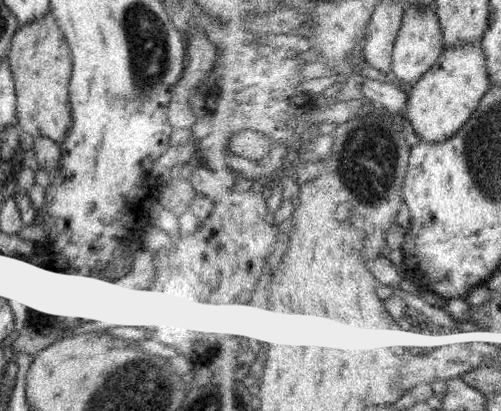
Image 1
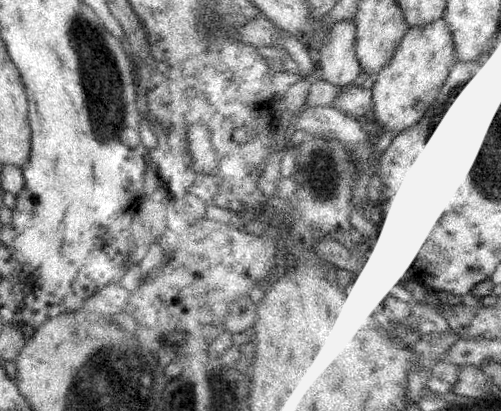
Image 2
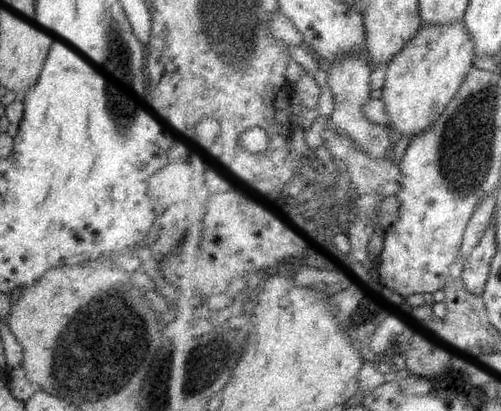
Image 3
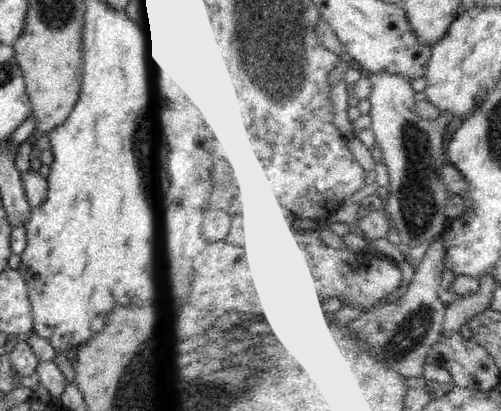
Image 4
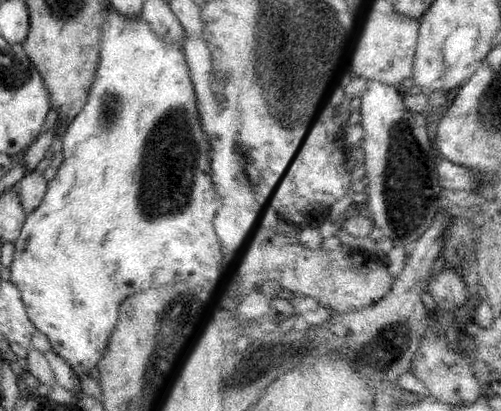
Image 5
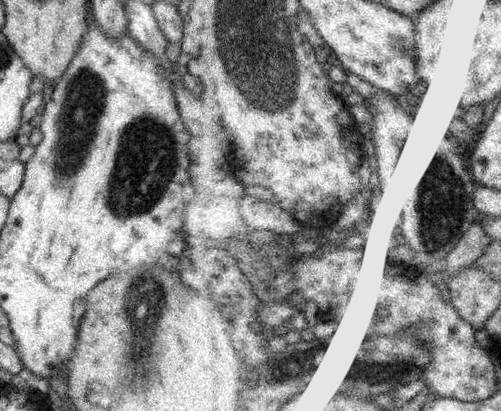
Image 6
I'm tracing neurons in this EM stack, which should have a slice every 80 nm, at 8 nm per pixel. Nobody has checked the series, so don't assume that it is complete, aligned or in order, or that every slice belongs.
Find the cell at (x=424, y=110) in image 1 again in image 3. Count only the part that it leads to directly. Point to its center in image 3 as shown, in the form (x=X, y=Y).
(x=421, y=80)

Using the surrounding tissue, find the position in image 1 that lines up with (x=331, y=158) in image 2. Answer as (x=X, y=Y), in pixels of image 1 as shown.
(x=378, y=149)

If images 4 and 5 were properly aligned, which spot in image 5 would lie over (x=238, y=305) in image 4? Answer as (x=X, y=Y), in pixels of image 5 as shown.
(x=273, y=278)

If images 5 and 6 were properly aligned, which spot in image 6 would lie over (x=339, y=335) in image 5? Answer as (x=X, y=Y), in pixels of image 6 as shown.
(x=366, y=354)

